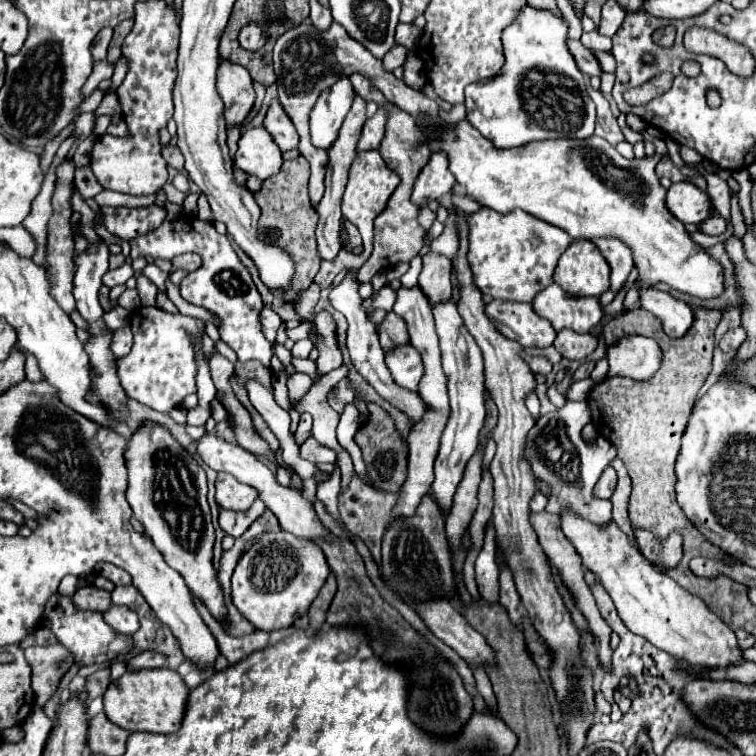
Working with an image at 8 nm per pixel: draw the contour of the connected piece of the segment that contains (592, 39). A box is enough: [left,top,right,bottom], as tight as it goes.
[581,32,611,50]

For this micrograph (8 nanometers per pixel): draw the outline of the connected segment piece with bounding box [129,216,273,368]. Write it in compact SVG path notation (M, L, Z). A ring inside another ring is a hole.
M179 216L175 220L165 220L157 230L143 234L141 238L129 240L129 244L131 244L131 258L143 256L143 258L171 260L181 252L197 252L203 264L201 268L197 268L195 272L189 272L183 278L179 286L181 296L187 302L203 306L221 318L221 324L223 324L219 328L221 340L235 350L235 354L239 356L239 362L259 360L263 366L269 368L269 360L273 356L273 344L267 342L267 338L261 334L259 314L265 306L263 298L257 292L247 266L239 260L227 236L215 230L213 222L199 220L197 216Z

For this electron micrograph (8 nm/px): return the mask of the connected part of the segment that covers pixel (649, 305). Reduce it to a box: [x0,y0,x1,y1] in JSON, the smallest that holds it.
[641,288,695,338]

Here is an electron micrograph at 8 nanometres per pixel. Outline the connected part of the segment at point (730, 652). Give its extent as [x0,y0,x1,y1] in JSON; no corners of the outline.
[561,510,743,670]

